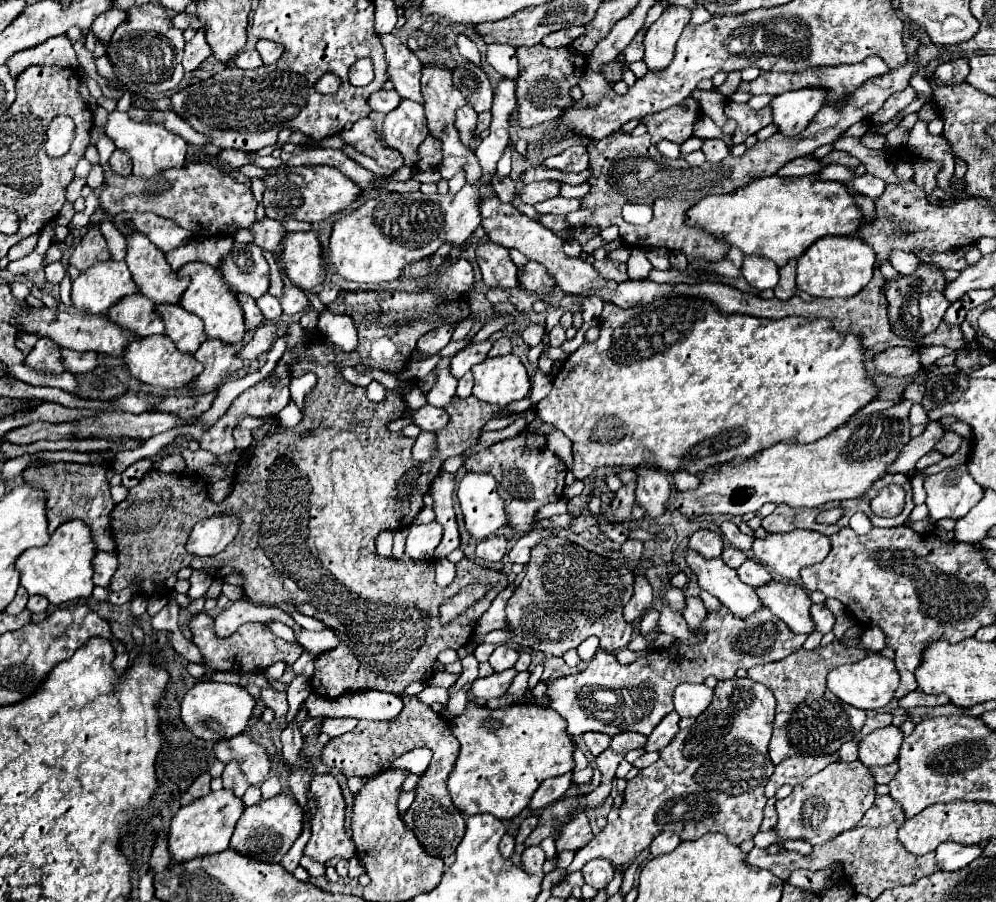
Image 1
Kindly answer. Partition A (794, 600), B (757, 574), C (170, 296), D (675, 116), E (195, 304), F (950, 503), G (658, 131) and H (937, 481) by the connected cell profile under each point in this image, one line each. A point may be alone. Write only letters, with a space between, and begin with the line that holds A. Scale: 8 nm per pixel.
A
B
C
D G
E
F H

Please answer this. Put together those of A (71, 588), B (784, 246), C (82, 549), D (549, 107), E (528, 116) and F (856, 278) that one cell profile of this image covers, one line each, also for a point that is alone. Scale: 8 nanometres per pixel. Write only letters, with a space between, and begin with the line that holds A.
A C
B
D E
F

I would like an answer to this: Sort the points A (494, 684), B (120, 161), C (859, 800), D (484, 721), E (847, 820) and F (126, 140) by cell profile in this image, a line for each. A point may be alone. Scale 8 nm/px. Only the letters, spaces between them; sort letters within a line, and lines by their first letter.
A
B
C E
D
F

